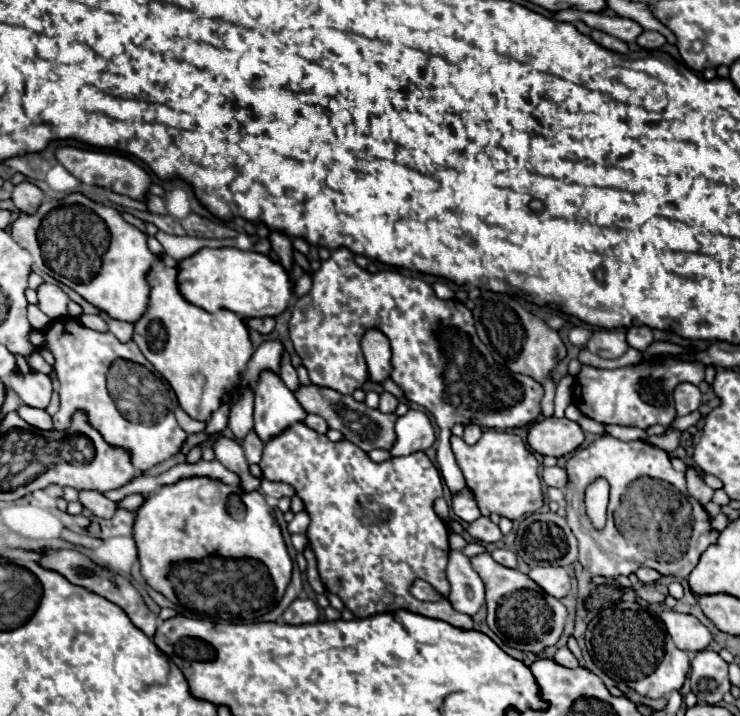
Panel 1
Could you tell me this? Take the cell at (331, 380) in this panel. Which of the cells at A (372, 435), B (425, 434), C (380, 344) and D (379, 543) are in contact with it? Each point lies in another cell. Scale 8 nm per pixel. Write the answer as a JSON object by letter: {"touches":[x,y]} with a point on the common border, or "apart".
{"A":{"touches":[331,389]},"B":{"touches":[427,413]},"C":{"touches":[363,354]},"D":{"touches":[439,471]}}

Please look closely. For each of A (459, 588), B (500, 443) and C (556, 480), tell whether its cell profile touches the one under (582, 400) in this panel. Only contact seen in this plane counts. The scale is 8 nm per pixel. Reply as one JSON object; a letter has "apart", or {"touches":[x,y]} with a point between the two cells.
{"A":"apart","B":"apart","C":"apart"}

